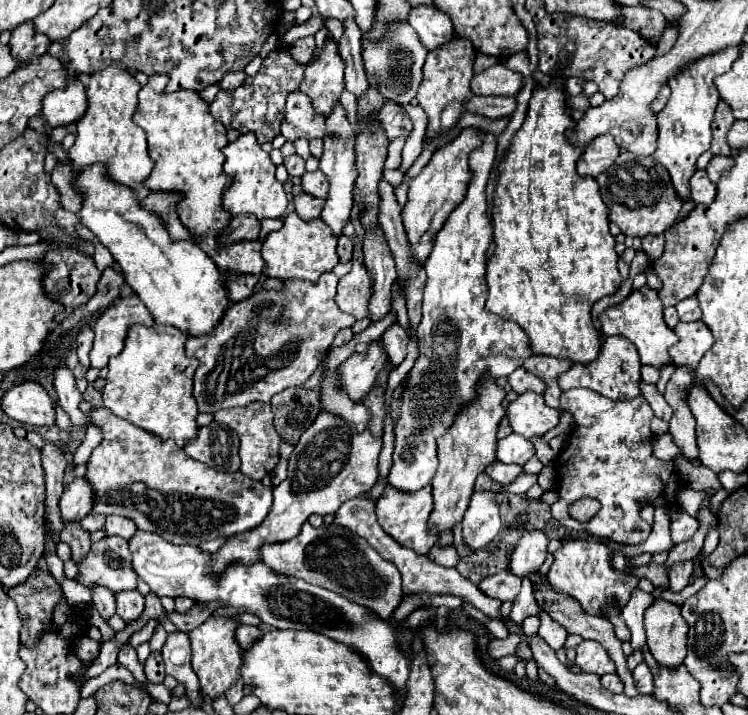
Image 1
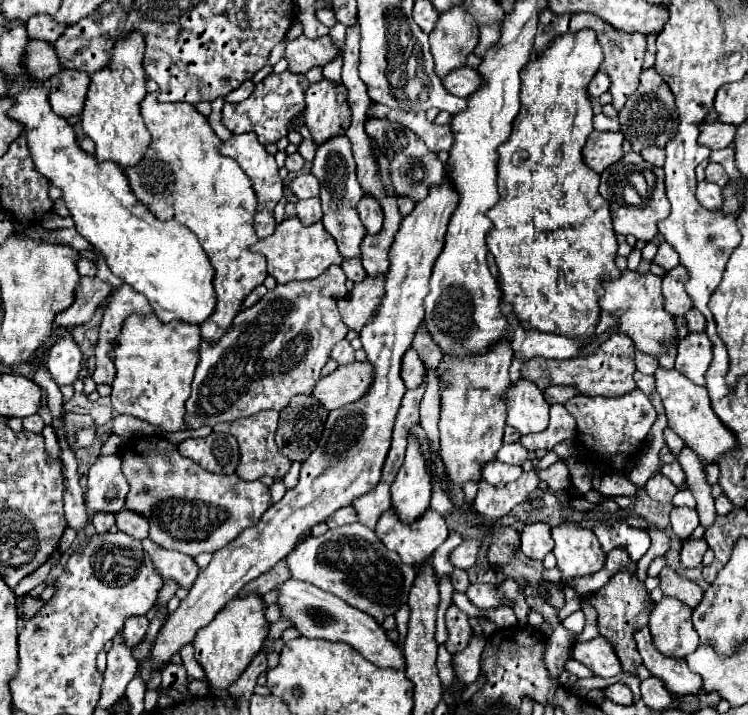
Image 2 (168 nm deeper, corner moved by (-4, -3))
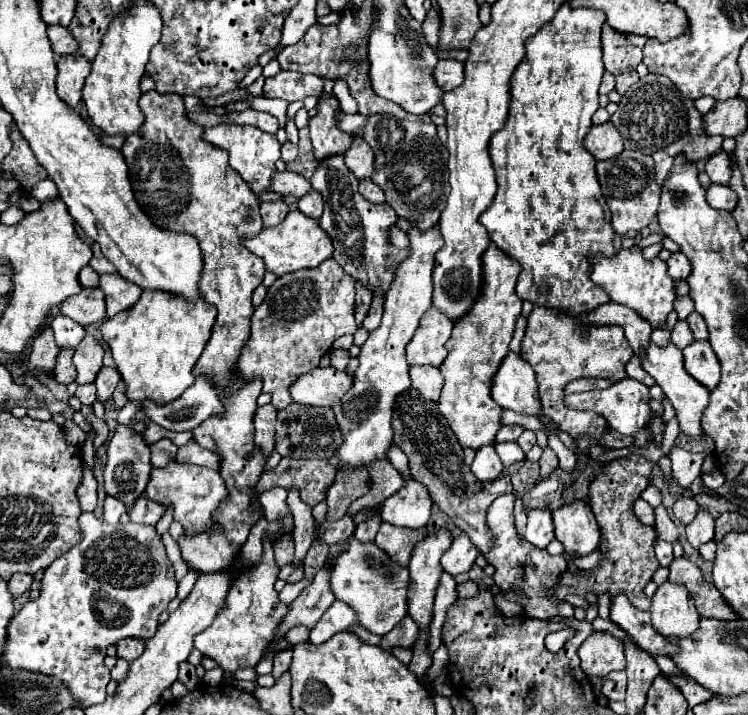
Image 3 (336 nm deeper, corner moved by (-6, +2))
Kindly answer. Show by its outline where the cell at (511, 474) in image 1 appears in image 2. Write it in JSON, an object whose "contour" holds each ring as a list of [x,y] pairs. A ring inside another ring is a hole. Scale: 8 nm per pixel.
{"contour":[[[488,461],[482,467],[482,479],[490,485],[500,485],[500,483],[510,483],[516,481],[522,475],[522,467],[516,465],[506,465],[500,461]]]}

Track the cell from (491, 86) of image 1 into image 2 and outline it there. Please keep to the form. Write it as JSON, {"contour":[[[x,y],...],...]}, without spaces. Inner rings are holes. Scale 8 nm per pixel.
{"contour":[[[464,67],[464,69],[454,69],[452,73],[448,73],[444,77],[444,87],[448,93],[456,95],[456,97],[468,97],[472,95],[472,91],[478,89],[478,85],[482,85],[482,77],[478,71]]]}

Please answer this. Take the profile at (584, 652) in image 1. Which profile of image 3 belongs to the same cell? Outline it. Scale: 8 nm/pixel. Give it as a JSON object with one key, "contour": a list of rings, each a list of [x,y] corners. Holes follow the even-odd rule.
{"contour":[[[594,632],[578,648],[582,670],[590,676],[606,676],[614,670],[624,670],[624,646],[610,632]]]}

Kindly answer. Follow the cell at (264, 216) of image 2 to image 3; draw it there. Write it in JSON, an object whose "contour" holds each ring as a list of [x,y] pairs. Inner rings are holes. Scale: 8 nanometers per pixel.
{"contour":[[[284,200],[278,202],[260,202],[260,216],[264,226],[276,226],[280,224],[288,214],[288,206]]]}

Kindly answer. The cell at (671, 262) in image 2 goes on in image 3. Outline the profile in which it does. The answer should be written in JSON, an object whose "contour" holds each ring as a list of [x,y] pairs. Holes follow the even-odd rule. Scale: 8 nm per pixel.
{"contour":[[[672,252],[672,256],[668,258],[668,276],[672,280],[684,280],[690,274],[690,262],[686,260],[686,256],[682,256],[682,252]]]}

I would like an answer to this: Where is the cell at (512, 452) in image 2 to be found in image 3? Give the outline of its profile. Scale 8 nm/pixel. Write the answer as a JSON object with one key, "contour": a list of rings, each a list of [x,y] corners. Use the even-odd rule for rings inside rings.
{"contour":[[[498,442],[494,448],[496,448],[504,466],[512,466],[512,464],[524,460],[524,452],[518,442]]]}

